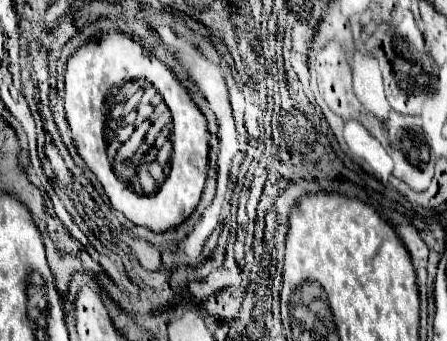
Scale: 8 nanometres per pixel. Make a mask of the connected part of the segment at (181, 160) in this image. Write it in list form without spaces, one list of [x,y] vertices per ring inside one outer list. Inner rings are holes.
[[[107,32],[99,38],[89,40],[77,52],[69,56],[65,70],[65,118],[69,122],[73,144],[79,156],[85,160],[89,170],[97,176],[101,186],[105,188],[113,208],[123,212],[133,224],[145,226],[153,232],[165,232],[169,228],[185,222],[195,206],[201,200],[203,184],[207,178],[207,156],[209,156],[209,130],[203,112],[189,98],[187,88],[177,80],[173,70],[161,62],[153,52],[145,52],[145,48],[123,32]],[[125,80],[147,80],[155,86],[155,90],[163,96],[165,104],[173,116],[173,154],[171,154],[171,170],[165,182],[153,194],[137,194],[127,188],[117,174],[107,156],[105,144],[105,98],[113,86],[123,84]]]

